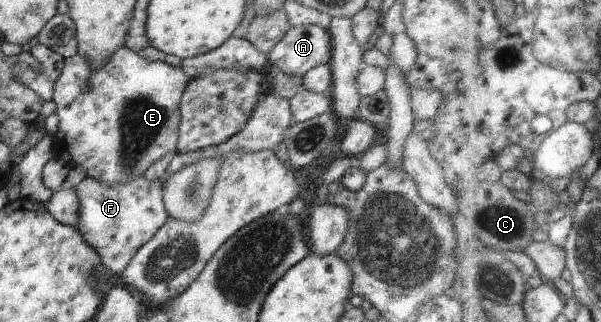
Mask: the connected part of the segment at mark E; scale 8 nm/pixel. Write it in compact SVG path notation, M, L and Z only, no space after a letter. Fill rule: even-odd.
M124 46L119 48L105 63L101 69L92 72L87 59L76 54L73 57L64 59L60 76L56 79L53 88L53 101L56 102L56 113L59 116L59 122L51 129L53 131L53 154L61 158L70 166L84 166L88 177L92 177L101 183L125 183L128 179L135 179L138 175L144 176L145 170L156 160L160 160L166 153L177 150L178 144L178 129L180 122L179 104L181 96L184 94L184 89L189 83L189 76L180 68L172 67L163 61L150 61L144 58L143 55L130 50Z

